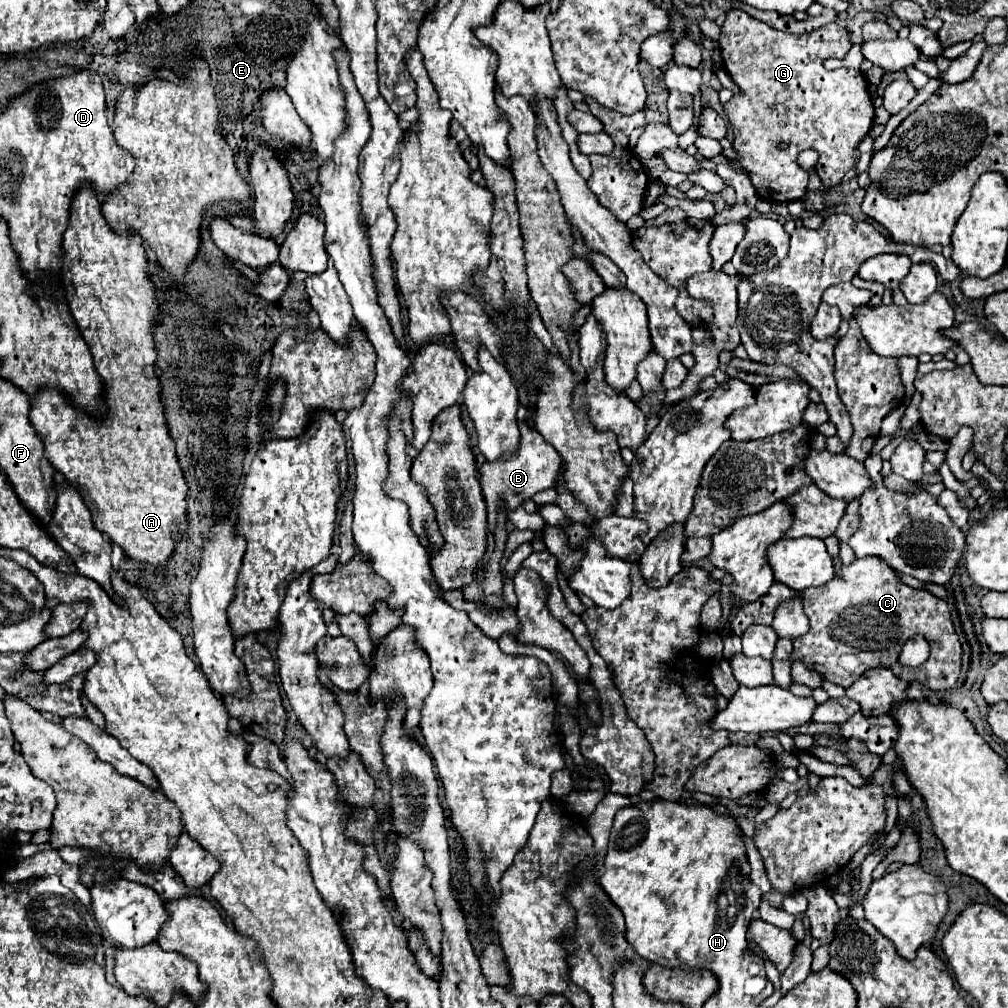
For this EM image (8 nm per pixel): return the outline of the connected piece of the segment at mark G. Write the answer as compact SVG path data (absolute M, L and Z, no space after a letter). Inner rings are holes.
M731 9L725 15L719 45L723 51L723 65L731 75L731 79L735 81L735 85L739 87L739 93L729 103L725 103L725 115L735 135L733 149L739 151L739 157L735 161L743 165L761 199L775 201L775 203L801 199L811 211L823 209L823 193L829 187L835 187L843 179L843 175L855 167L859 159L857 145L869 133L873 123L873 103L871 103L863 73L847 67L839 67L833 71L827 71L823 67L823 61L827 57L847 55L847 51L851 49L847 31L837 23L827 23L811 33L793 35L793 33L773 29L767 23L751 17L741 9ZM781 143L785 143L785 149L779 147ZM805 149L815 149L819 153L815 173L823 181L823 191L807 189L807 181L811 173L801 169L797 163L799 151L805 151Z

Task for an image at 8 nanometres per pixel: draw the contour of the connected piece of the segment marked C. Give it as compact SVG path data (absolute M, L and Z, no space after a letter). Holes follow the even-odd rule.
M867 555L847 567L843 565L829 583L805 591L803 607L811 629L807 635L793 639L793 659L815 667L825 681L849 687L869 669L891 667L899 679L919 681L933 691L957 685L963 649L947 603L925 589L905 585L883 559ZM911 635L923 635L931 645L931 655L919 667L901 667L899 653Z

